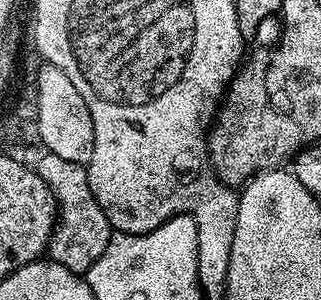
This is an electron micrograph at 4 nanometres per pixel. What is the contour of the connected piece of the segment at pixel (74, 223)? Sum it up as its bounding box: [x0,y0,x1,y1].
[37,152,113,275]

